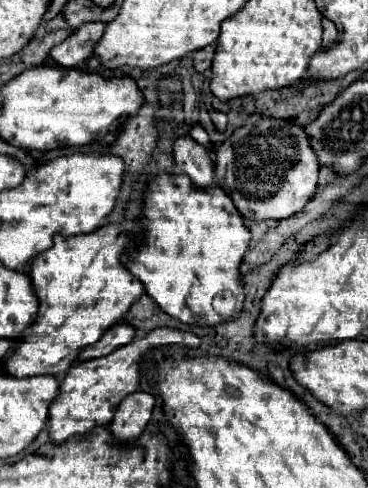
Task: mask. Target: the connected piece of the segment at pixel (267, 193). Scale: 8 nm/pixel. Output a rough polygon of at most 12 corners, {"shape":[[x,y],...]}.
{"shape":[[266,119],[216,149],[240,215],[286,219],[316,193],[304,127]]}

